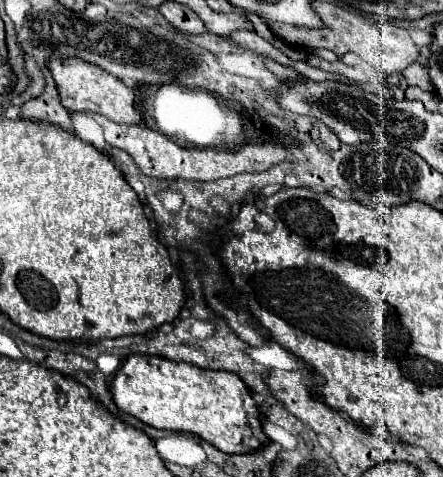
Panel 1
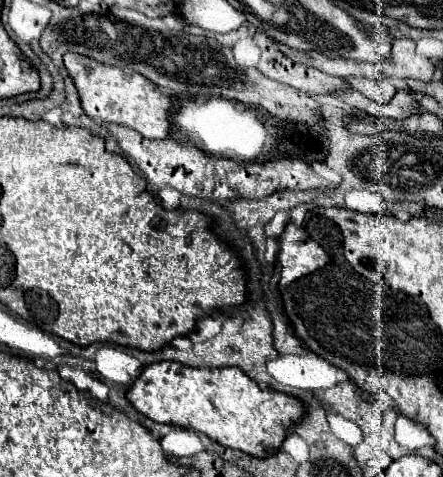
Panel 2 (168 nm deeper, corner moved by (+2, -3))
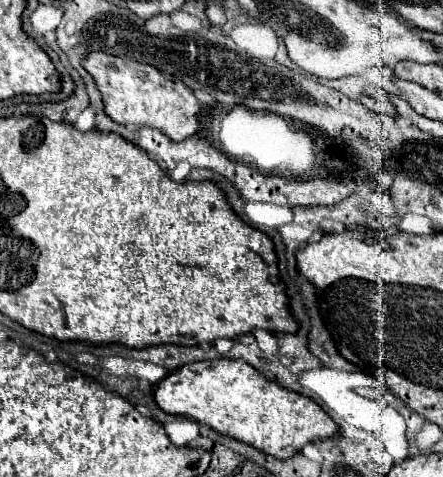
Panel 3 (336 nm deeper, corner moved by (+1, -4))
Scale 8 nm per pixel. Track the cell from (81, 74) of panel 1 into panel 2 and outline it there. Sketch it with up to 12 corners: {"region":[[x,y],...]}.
{"region":[[66,53],[88,117],[168,135],[170,99],[134,69]]}

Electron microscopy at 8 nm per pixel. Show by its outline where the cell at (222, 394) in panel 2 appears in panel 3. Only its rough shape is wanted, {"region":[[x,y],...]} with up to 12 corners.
{"region":[[243,360],[185,364],[167,414],[275,458],[339,436],[317,402]]}

